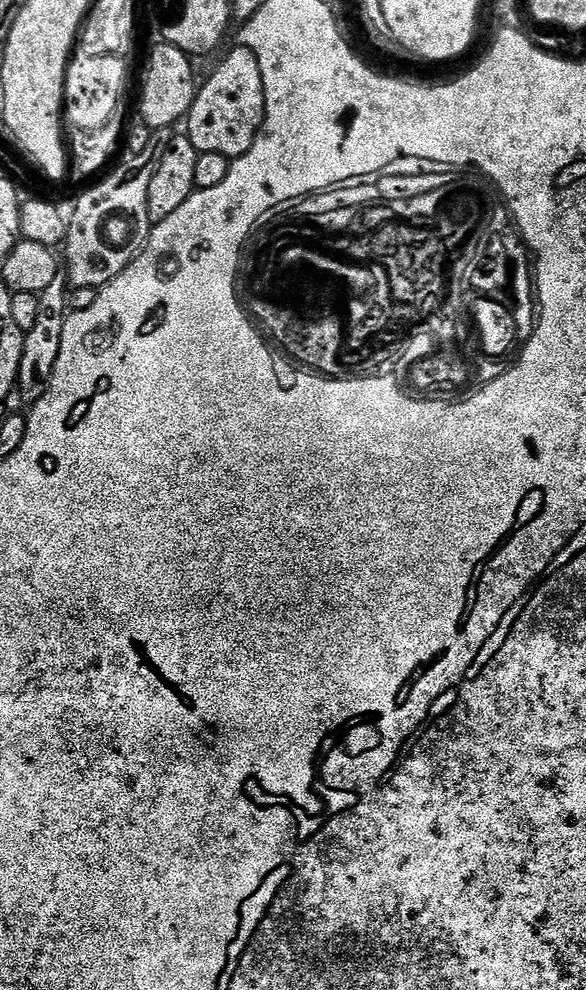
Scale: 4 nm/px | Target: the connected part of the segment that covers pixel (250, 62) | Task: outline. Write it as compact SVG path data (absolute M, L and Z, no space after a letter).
M237 46L216 69L208 76L208 81L199 85L196 101L186 117L186 134L197 152L222 154L229 158L244 156L250 146L254 146L256 136L264 124L264 87L262 86L262 70L258 70L258 58L246 47Z

